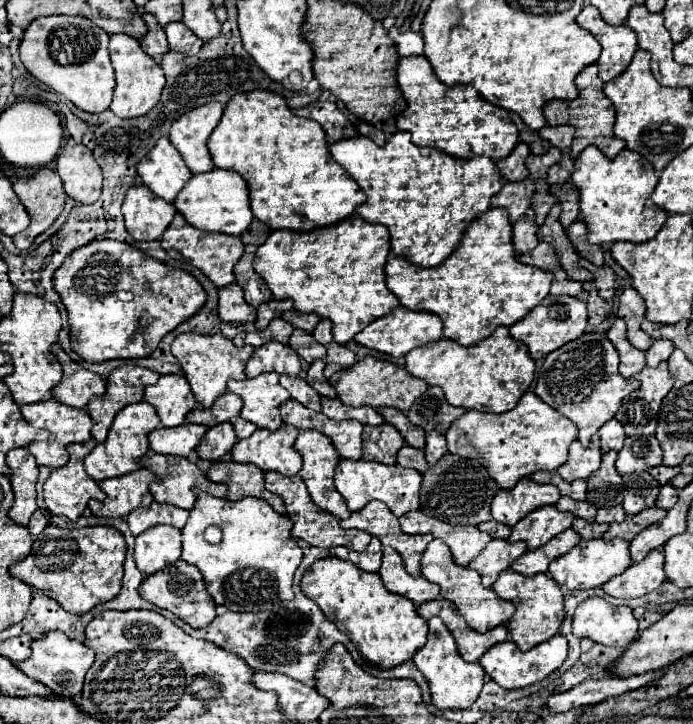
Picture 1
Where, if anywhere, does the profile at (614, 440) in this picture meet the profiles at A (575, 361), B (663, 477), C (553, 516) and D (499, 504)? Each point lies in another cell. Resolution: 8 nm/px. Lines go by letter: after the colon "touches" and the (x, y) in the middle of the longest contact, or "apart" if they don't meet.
A: touches (605, 422)
B: apart
C: apart
D: apart

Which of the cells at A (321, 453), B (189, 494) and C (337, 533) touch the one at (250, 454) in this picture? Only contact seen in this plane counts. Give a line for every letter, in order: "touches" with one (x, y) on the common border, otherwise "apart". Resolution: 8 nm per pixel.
A: touches (298, 451)
B: apart
C: touches (287, 475)

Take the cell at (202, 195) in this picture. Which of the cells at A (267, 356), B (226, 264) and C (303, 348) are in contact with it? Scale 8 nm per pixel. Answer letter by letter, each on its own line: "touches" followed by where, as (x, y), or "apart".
A: apart
B: touches (203, 229)
C: apart

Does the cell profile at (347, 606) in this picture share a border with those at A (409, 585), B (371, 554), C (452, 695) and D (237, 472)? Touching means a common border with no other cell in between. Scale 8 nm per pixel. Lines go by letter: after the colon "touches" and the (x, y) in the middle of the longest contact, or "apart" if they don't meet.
A: touches (395, 592)
B: touches (354, 564)
C: touches (424, 642)
D: apart

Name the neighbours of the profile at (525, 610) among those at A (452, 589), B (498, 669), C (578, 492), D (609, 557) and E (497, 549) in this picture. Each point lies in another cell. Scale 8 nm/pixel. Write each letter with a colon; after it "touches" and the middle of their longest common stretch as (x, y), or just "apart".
A: touches (507, 600)
B: touches (532, 646)
C: apart
D: touches (555, 580)
E: touches (498, 576)

